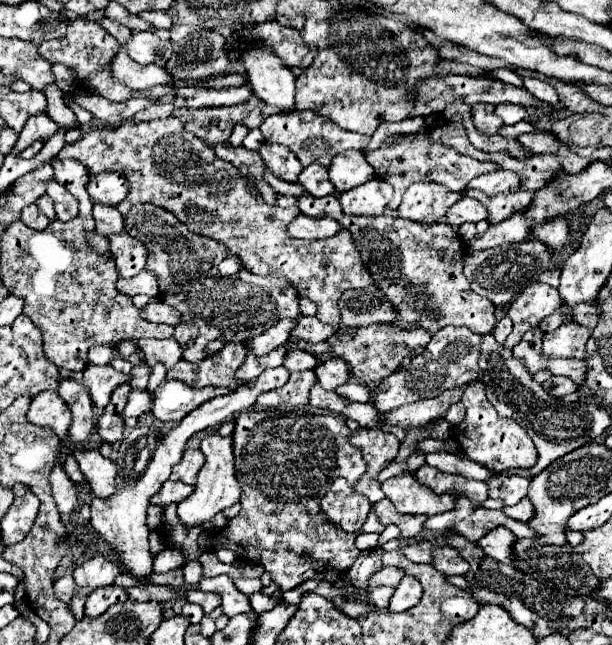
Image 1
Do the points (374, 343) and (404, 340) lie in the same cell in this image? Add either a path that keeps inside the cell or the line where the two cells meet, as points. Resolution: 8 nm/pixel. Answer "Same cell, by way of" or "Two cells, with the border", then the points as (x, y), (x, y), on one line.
Same cell, by way of (389, 339)

